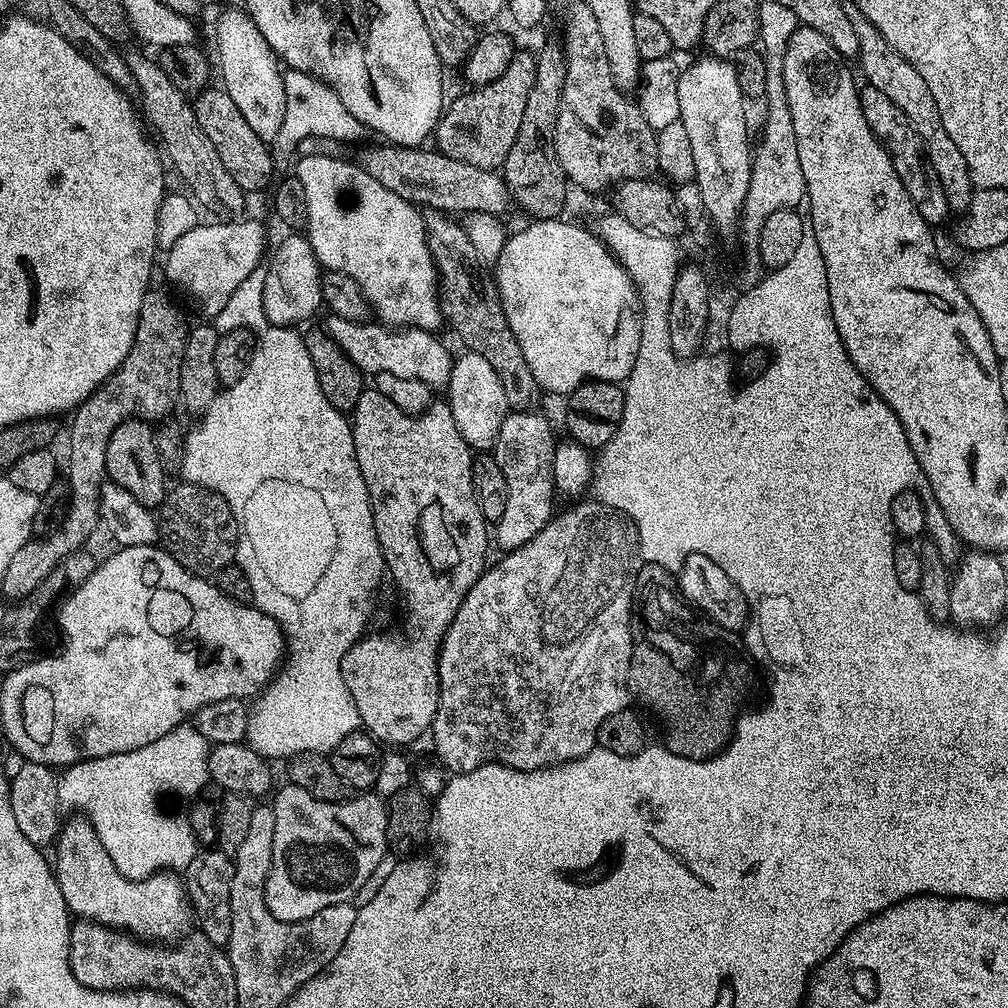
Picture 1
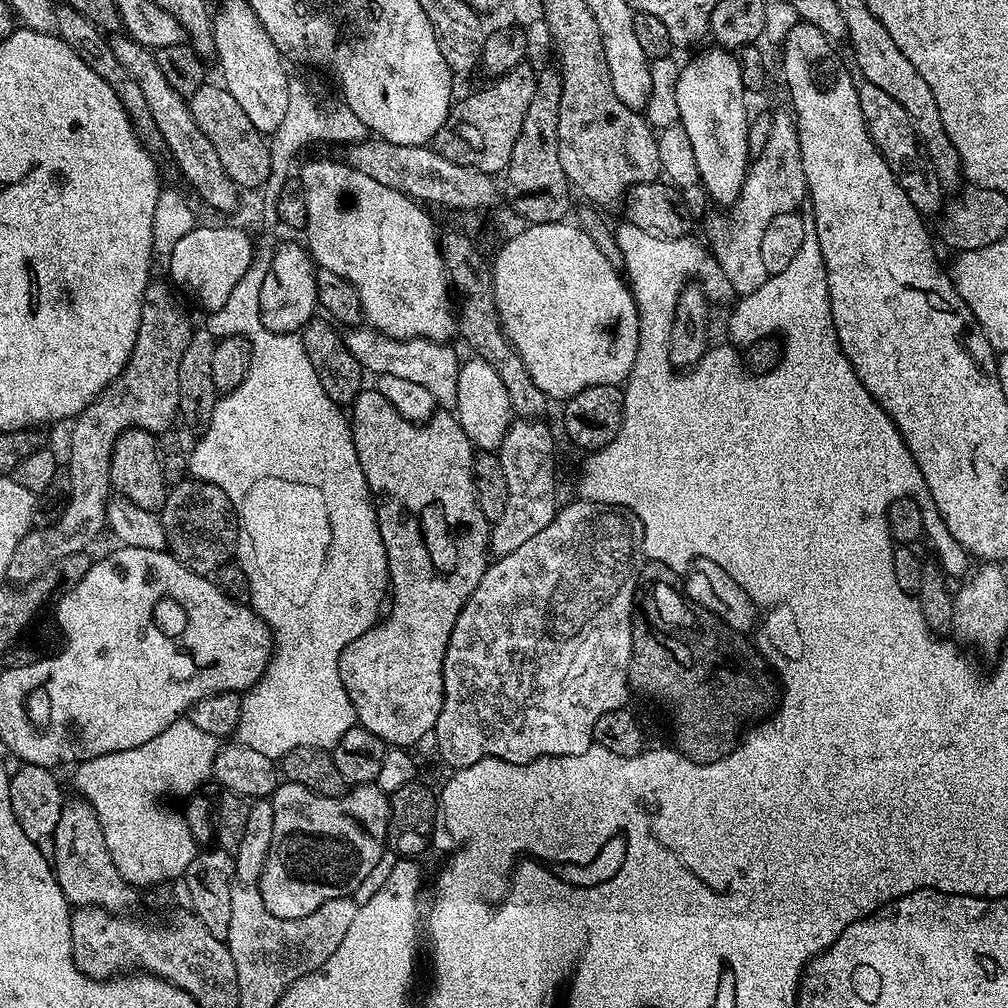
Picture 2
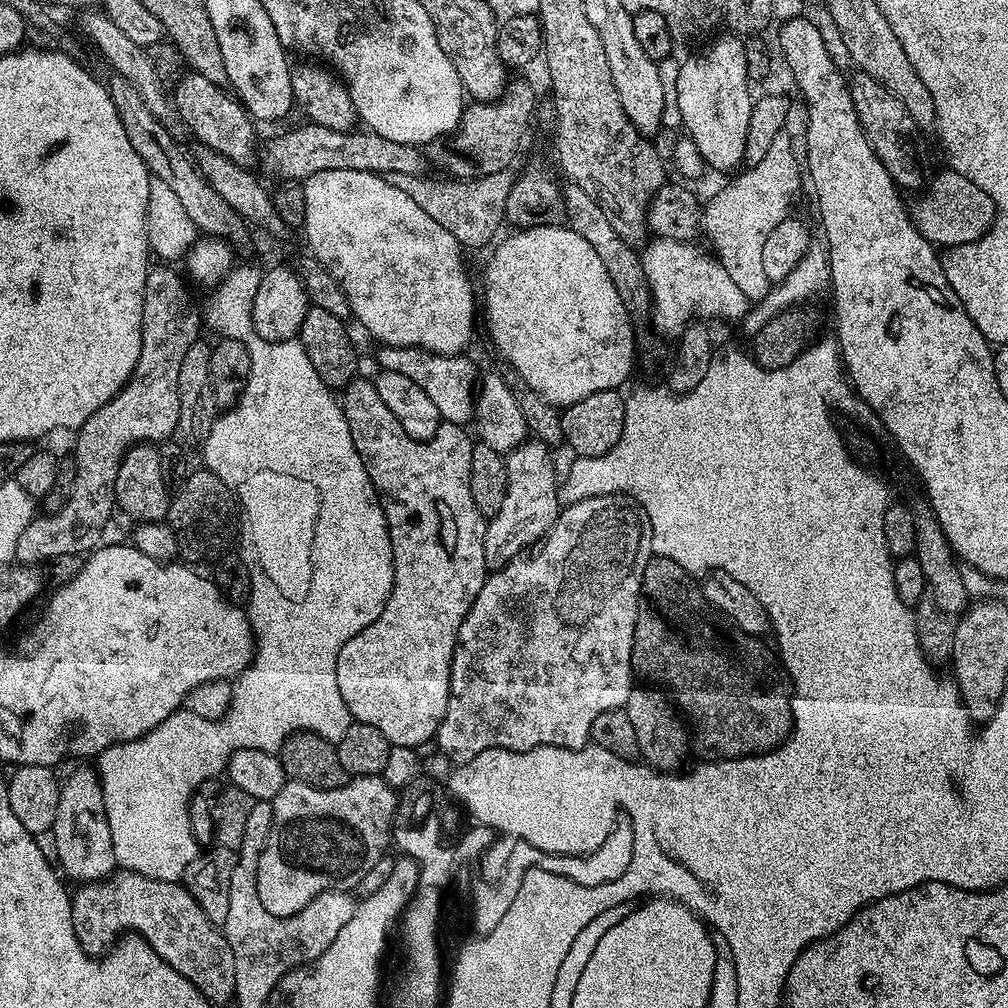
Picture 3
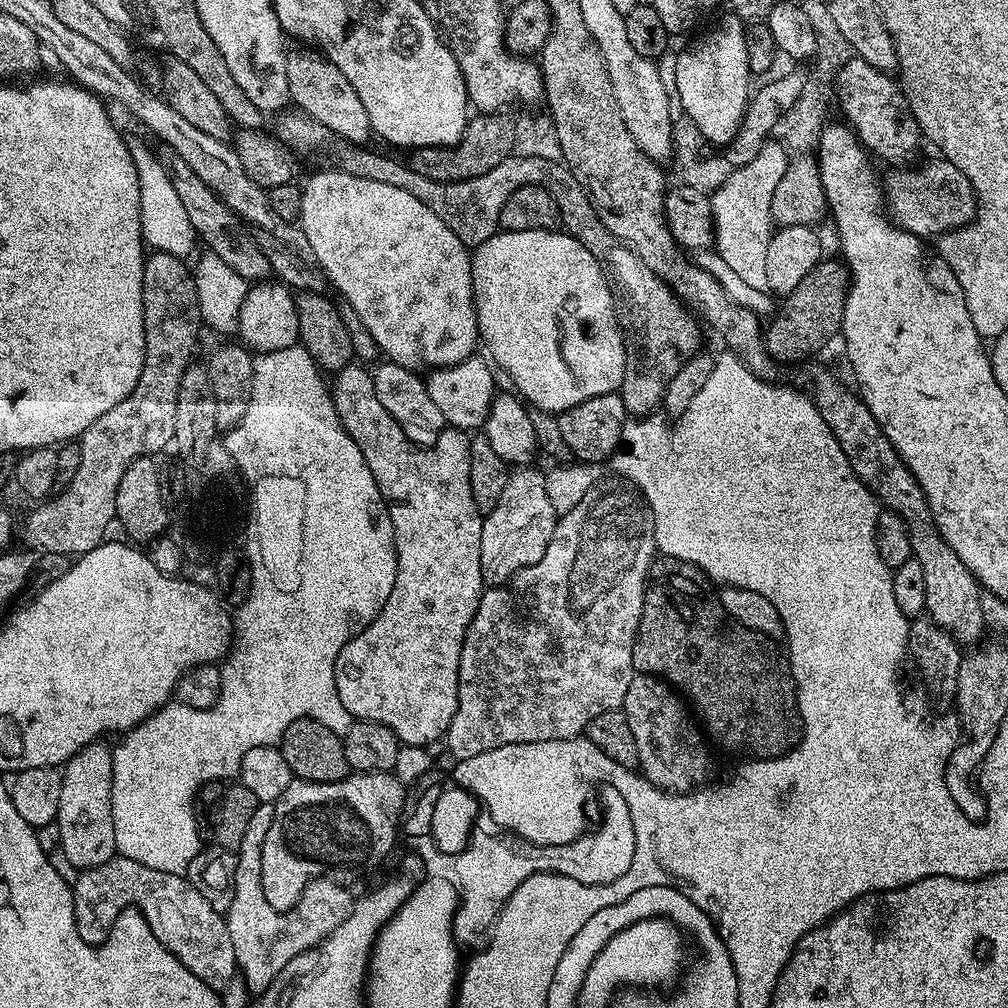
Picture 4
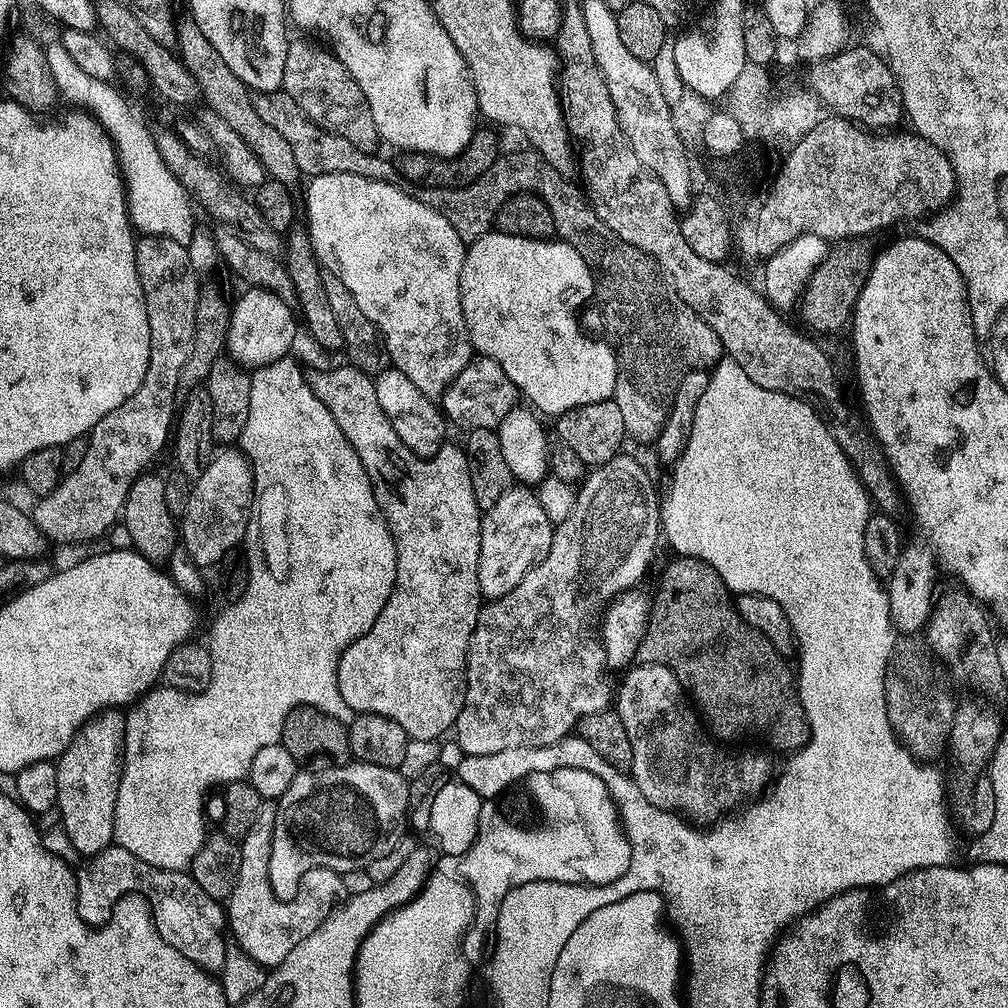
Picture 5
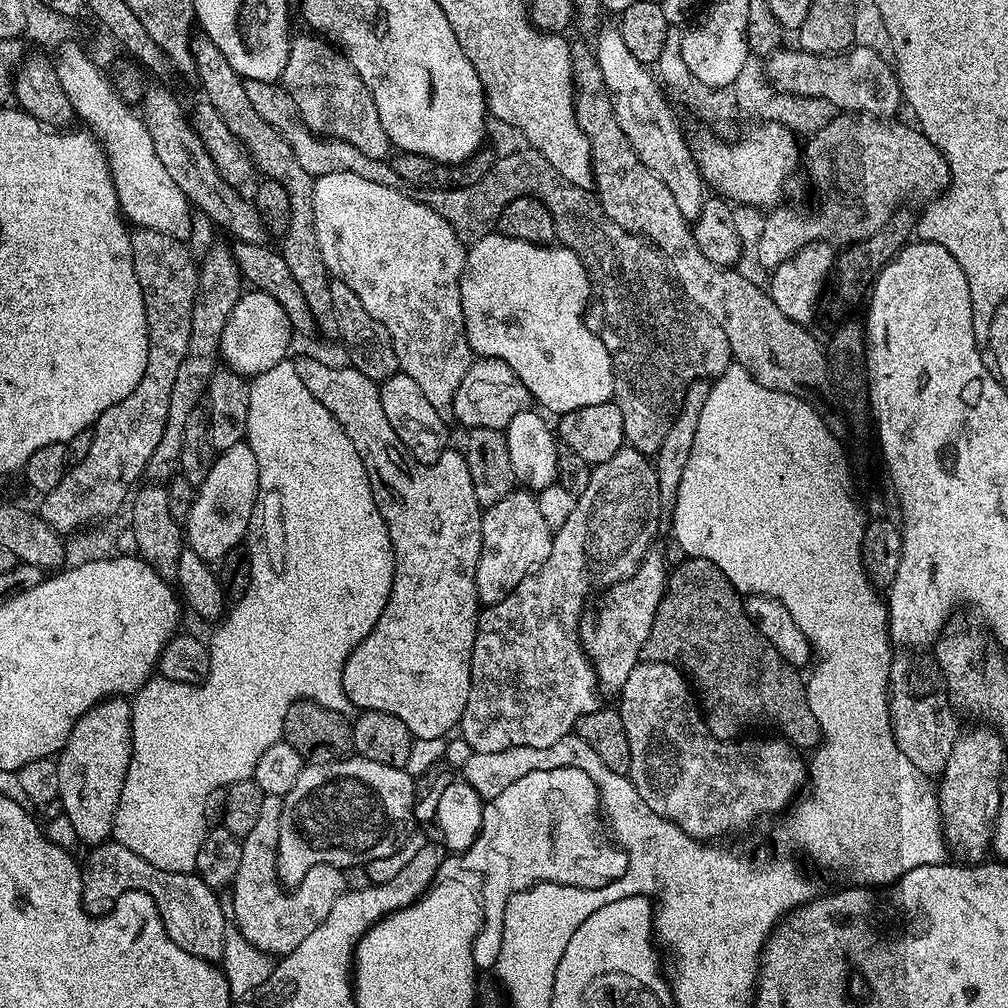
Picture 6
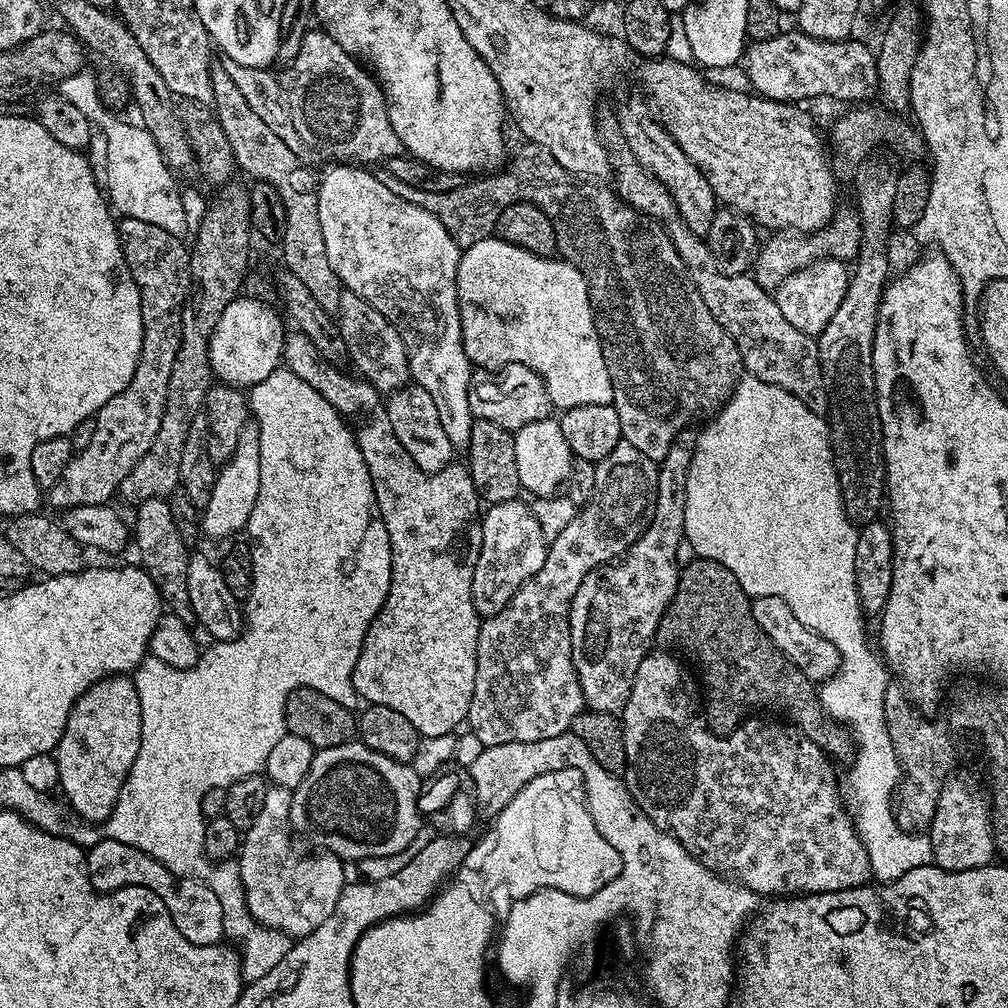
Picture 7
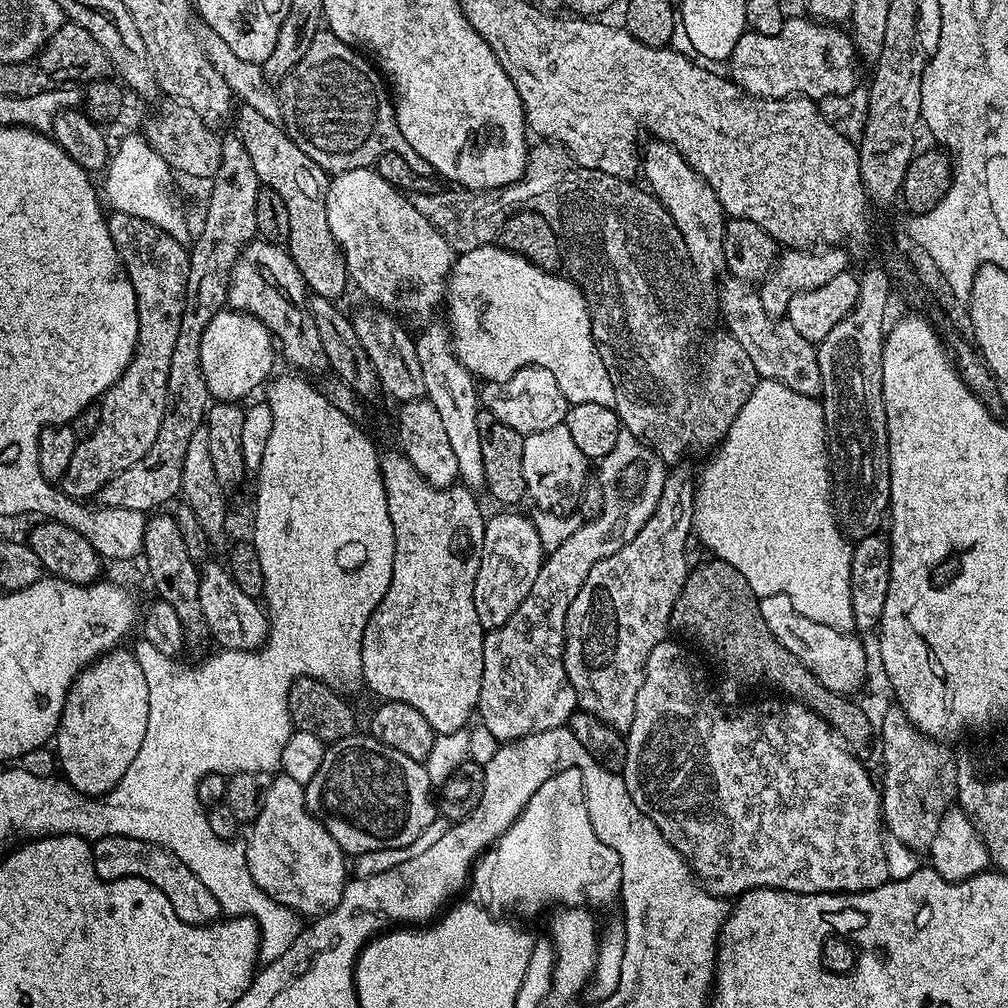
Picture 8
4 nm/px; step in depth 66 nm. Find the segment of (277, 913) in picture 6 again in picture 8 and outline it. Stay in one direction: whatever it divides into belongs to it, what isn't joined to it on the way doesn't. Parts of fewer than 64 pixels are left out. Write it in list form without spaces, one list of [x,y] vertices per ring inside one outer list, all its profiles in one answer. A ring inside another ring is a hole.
[[[277,775],[270,790],[266,790],[266,802],[262,802],[262,810],[258,818],[252,821],[250,831],[252,833],[246,839],[248,869],[254,882],[258,882],[258,886],[274,902],[286,906],[292,912],[300,913],[304,918],[327,916],[340,906],[344,886],[350,876],[347,866],[344,865],[346,854],[338,846],[338,842],[334,842],[334,838],[324,829],[319,819],[308,811],[303,784],[294,782],[294,778],[289,776]]]

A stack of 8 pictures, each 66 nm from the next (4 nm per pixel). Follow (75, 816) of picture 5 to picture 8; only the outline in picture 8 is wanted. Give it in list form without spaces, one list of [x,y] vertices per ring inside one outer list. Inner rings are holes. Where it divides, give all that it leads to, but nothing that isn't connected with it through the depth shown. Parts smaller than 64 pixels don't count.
[[[113,650],[92,661],[77,676],[56,728],[54,751],[63,779],[84,796],[105,796],[130,770],[130,762],[146,738],[150,690],[131,651]]]

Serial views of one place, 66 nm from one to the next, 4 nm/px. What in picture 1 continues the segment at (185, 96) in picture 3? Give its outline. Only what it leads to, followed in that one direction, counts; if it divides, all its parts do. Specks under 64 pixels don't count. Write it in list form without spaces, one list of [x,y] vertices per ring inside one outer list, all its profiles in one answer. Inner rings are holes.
[[[223,87],[205,88],[199,96],[195,97],[194,107],[198,126],[202,126],[206,138],[210,138],[210,142],[214,145],[218,158],[222,158],[222,166],[230,170],[230,178],[238,182],[244,193],[260,192],[268,183],[269,185],[273,183],[273,153],[269,145],[262,138],[258,138],[258,134],[254,134],[253,128],[246,123],[246,118],[242,118],[234,98],[230,98],[230,94],[225,92]]]

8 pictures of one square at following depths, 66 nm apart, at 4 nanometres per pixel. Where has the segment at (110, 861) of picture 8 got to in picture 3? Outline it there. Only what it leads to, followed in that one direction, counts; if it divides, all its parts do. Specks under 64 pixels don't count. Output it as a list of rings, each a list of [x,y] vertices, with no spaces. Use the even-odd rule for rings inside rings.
[[[116,870],[107,880],[84,882],[77,888],[80,889],[71,893],[74,934],[82,950],[88,955],[97,958],[105,955],[125,934],[143,936],[167,964],[174,966],[174,970],[178,970],[182,978],[194,982],[194,986],[198,986],[200,993],[214,1006],[220,1006],[227,1000],[229,1003],[235,997],[234,950],[230,950],[230,942],[226,942],[223,931],[212,924],[210,918],[206,918],[202,906],[198,906],[198,902],[183,883],[175,880],[155,880],[137,872]]]

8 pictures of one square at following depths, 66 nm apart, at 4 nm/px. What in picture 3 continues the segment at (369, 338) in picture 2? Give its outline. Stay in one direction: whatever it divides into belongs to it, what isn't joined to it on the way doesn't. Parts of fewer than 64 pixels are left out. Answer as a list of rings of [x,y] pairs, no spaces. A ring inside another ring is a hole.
[[[385,344],[377,347],[376,360],[379,367],[386,372],[406,374],[406,378],[414,378],[422,390],[438,406],[441,421],[450,424],[467,425],[474,416],[474,397],[478,391],[478,375],[476,368],[467,360],[467,355],[439,356],[421,348],[406,348]]]

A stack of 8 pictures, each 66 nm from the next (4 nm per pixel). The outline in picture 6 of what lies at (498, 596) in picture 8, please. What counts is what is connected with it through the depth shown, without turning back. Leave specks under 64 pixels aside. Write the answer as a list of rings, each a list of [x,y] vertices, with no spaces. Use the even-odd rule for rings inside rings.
[[[514,490],[502,498],[494,506],[483,513],[482,546],[476,567],[476,592],[480,596],[480,604],[491,606],[502,602],[506,594],[518,586],[535,572],[546,558],[550,558],[550,546],[554,529],[542,518],[542,510],[538,510],[535,495],[528,490]]]

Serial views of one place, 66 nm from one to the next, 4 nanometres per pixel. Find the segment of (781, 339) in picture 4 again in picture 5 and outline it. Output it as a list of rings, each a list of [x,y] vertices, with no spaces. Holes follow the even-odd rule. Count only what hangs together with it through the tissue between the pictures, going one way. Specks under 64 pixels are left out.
[[[856,238],[833,243],[814,274],[810,274],[808,285],[800,293],[798,301],[800,320],[809,328],[809,333],[817,337],[832,336],[849,327],[852,311],[858,302],[858,294],[866,282],[870,267],[870,252],[868,256],[868,248],[864,244],[867,243]]]

